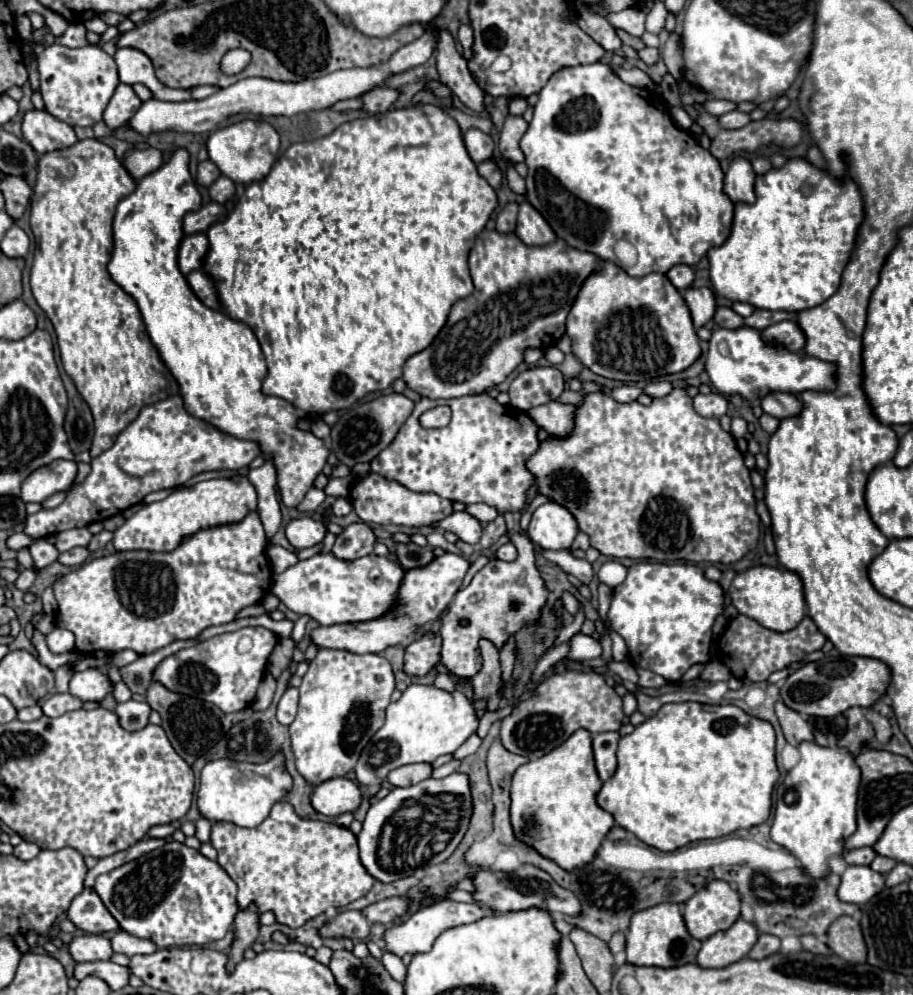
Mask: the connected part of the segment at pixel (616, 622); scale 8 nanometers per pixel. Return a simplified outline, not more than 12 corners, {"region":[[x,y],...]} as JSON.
{"region":[[639,562],[607,620],[639,668],[677,682],[709,662],[723,586]]}

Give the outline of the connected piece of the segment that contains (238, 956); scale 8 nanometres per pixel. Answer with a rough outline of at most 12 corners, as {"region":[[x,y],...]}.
{"region":[[255,904],[241,908],[233,920],[227,974],[243,960],[259,936]]}

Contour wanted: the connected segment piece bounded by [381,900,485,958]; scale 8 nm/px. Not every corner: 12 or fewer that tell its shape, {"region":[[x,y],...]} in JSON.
{"region":[[477,904],[425,906],[385,930],[383,952],[429,952],[449,928],[475,922]]}

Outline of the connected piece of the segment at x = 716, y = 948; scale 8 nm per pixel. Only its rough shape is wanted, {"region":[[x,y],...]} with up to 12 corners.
{"region":[[739,918],[703,940],[701,968],[729,966],[747,956],[759,932]]}

